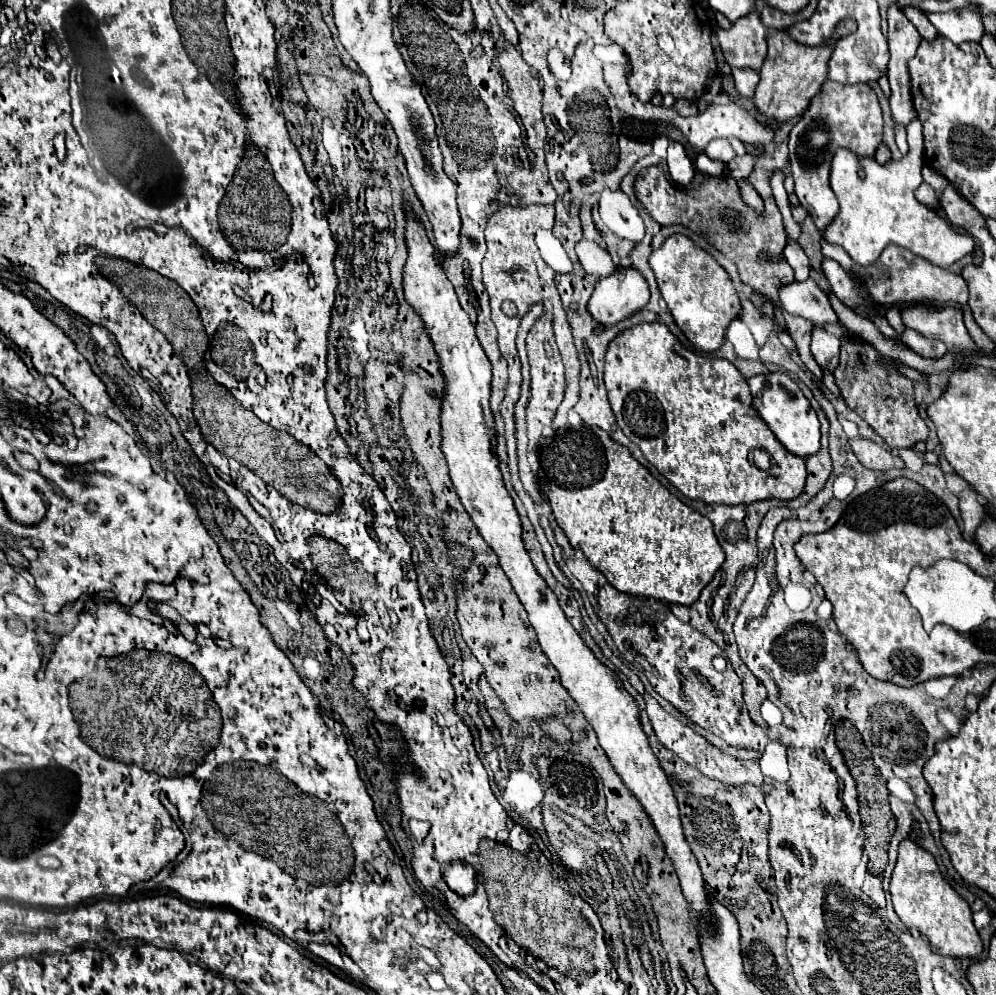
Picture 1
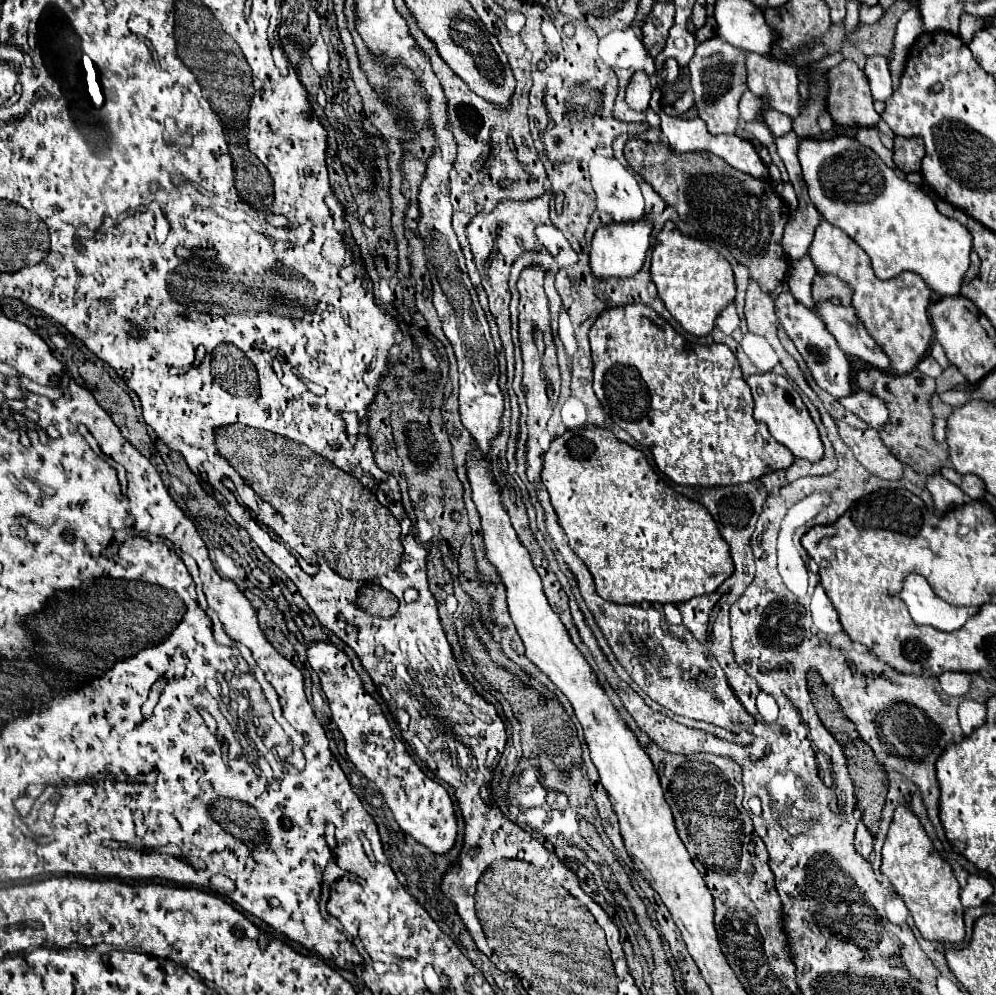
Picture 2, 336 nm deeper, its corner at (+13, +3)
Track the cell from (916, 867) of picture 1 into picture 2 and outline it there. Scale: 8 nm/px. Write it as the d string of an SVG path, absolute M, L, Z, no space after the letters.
M899 806L895 810L887 840L883 844L881 874L891 882L895 892L903 898L909 908L915 926L925 940L939 942L963 942L963 906L959 902L959 882L955 880L951 866L935 852L931 840L927 838L917 816L907 808Z

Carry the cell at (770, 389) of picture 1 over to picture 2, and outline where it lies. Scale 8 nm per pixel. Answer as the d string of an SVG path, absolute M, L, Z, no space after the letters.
M773 372L767 374L753 374L747 378L747 384L753 392L755 400L755 420L767 424L771 436L787 446L795 458L803 458L809 462L819 462L823 458L823 442L819 438L817 426L809 416L807 406L803 404L799 392L791 386L785 376L777 376Z

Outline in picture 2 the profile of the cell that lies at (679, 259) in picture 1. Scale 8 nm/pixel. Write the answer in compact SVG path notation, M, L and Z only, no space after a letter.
M671 222L657 234L651 256L651 280L669 314L693 336L707 336L715 326L719 312L735 298L735 282L729 262L719 258L717 252L701 240L683 236Z

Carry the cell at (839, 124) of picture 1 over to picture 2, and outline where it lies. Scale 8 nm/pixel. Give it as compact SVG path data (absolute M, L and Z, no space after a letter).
M821 220L819 228L815 228L809 256L819 276L833 274L853 290L851 306L875 344L879 344L879 348L883 348L883 352L889 356L891 372L899 376L911 372L927 352L933 336L933 326L929 320L933 290L927 286L927 282L915 272L903 272L889 282L879 280L873 274L867 254L843 230L831 226L827 220Z

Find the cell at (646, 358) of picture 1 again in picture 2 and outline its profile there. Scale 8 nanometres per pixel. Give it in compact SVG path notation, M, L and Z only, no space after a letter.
M643 304L601 312L589 330L589 342L595 376L593 390L603 410L641 446L651 450L657 468L675 484L705 488L745 484L793 464L793 454L769 434L765 424L753 418L751 390L743 380L735 354L725 344L693 344L675 334L655 310Z

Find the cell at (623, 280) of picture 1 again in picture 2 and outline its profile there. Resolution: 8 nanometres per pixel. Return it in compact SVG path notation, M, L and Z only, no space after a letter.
M637 220L631 224L607 224L601 226L591 242L591 252L589 252L589 266L595 278L631 278L635 276L645 260L647 248L649 248L649 234L651 234L651 222L647 220Z

